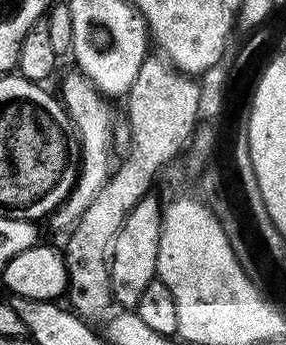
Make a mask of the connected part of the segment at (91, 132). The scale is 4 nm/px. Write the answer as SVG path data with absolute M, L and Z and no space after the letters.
M79 72L72 73L62 80L59 97L61 105L69 114L69 119L73 121L73 129L76 130L81 144L81 165L73 191L69 193L64 204L54 210L51 215L51 223L53 222L54 228L62 230L62 232L68 231L76 225L83 216L83 212L87 212L91 200L95 200L95 196L105 187L111 173L109 153L114 153L115 150L113 145L115 116L109 111L110 99L99 93L91 84L91 80L87 80L87 76L83 76Z

